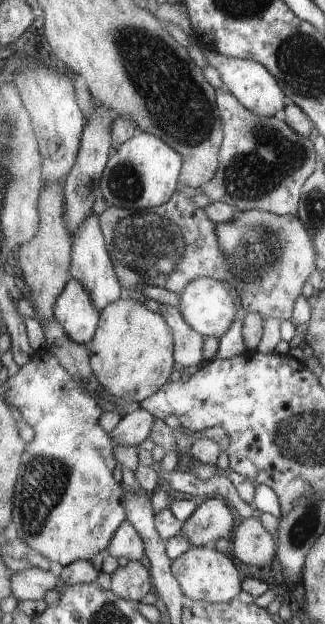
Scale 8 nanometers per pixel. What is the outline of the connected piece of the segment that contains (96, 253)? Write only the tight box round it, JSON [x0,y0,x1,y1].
[72,211,125,312]

